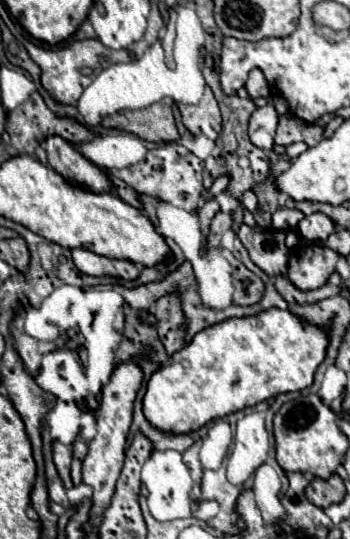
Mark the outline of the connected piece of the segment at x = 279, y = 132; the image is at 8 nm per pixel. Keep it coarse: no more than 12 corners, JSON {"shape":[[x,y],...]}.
{"shape":[[291,114],[279,117],[275,145],[322,140],[320,126]]}

